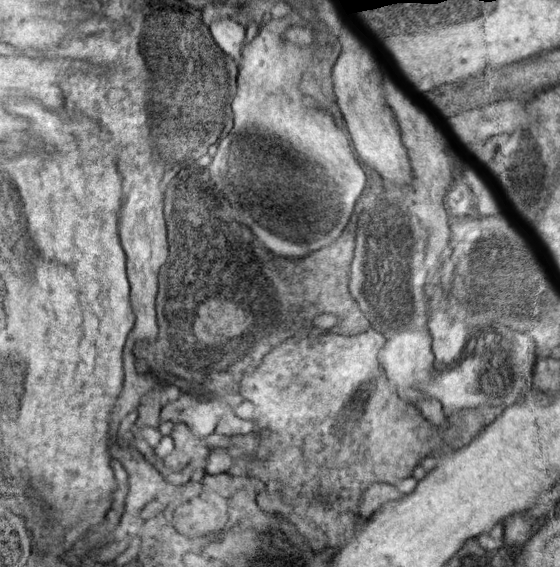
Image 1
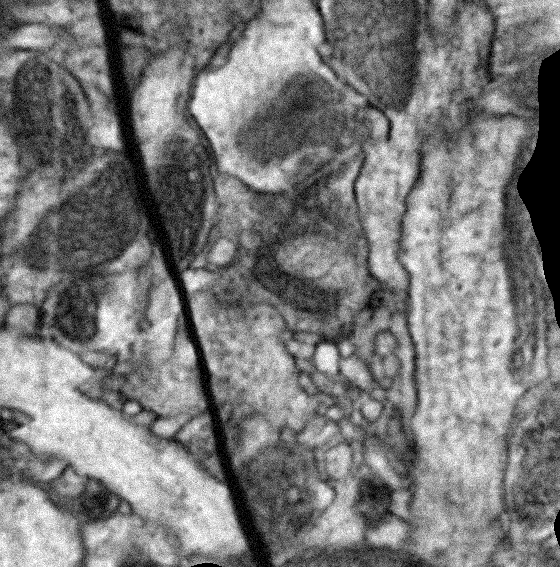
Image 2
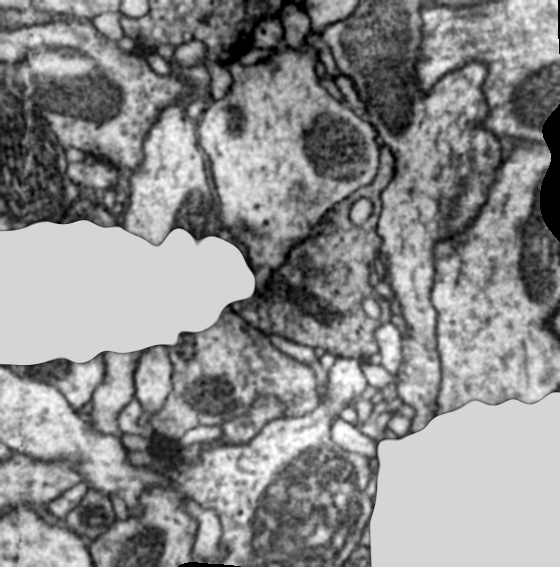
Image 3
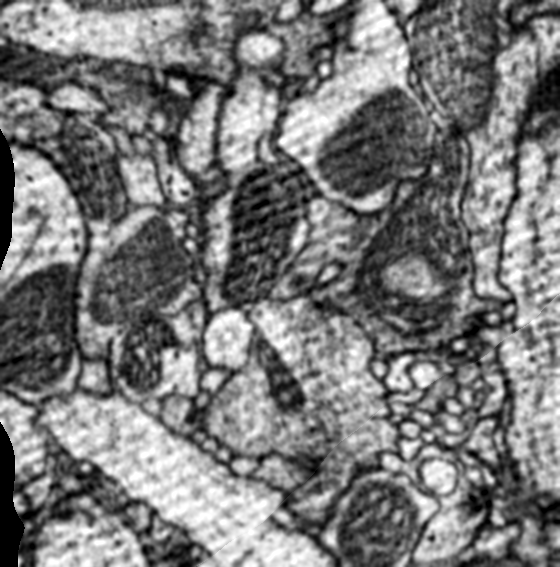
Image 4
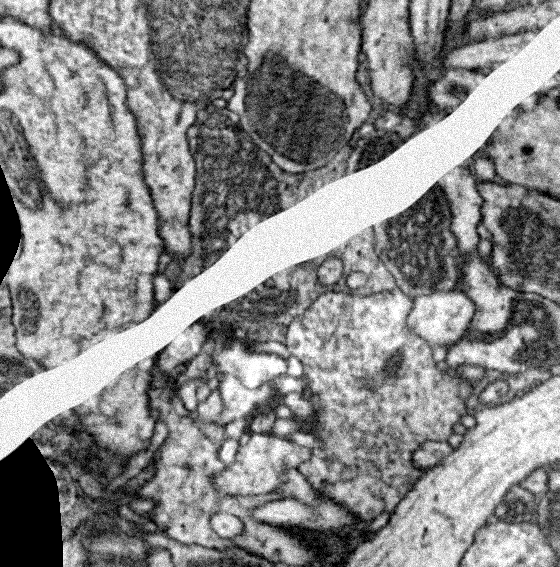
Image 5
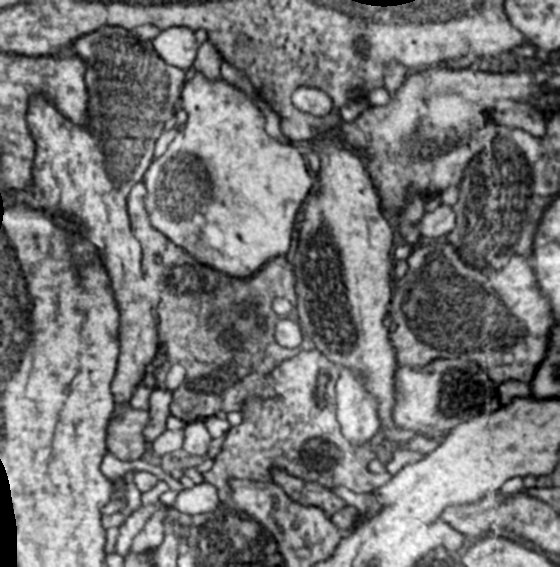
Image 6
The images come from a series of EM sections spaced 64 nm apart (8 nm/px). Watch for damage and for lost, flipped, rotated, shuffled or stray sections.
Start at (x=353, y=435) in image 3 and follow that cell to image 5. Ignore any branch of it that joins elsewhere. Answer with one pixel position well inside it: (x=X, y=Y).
(x=262, y=424)

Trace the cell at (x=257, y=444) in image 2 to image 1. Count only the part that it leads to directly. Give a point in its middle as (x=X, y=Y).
(x=275, y=562)

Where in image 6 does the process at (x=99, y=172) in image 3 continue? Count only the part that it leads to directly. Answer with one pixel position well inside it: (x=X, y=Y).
(x=439, y=223)

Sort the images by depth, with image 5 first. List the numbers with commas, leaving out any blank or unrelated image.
5, 1, 4, 2, 6, 3

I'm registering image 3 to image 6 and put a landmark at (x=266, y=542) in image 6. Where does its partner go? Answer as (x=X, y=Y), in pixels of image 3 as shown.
(x=278, y=485)

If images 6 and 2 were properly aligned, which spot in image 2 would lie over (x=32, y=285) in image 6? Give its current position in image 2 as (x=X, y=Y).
(x=501, y=199)

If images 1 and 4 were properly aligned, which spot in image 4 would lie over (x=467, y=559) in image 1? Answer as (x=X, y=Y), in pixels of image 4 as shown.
(x=185, y=549)

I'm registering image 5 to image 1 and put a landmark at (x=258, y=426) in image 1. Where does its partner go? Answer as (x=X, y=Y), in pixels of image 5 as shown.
(x=301, y=386)

